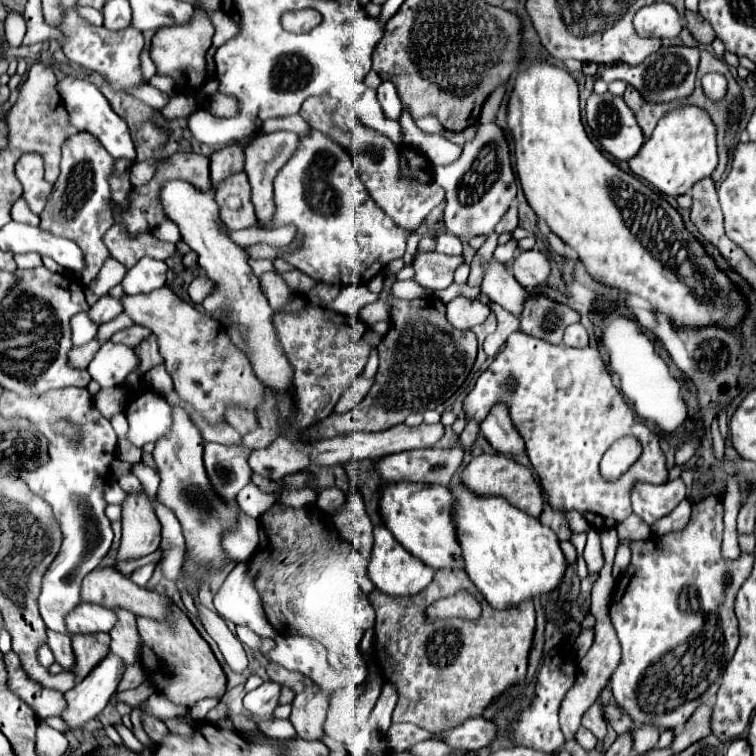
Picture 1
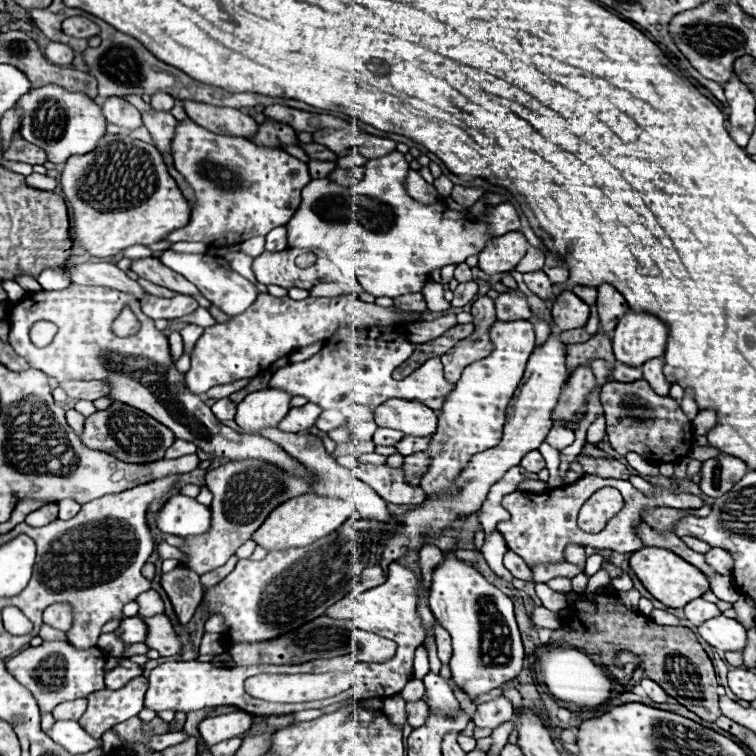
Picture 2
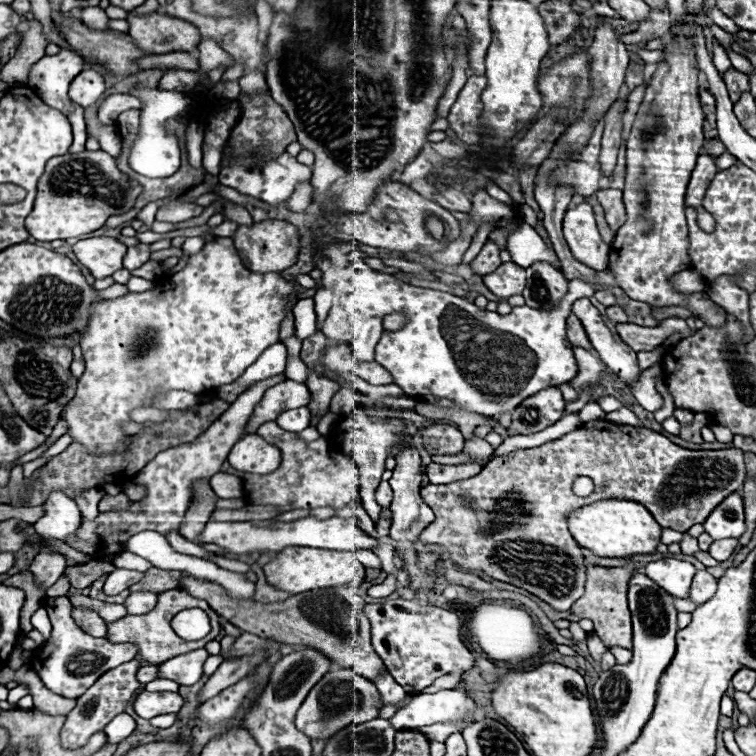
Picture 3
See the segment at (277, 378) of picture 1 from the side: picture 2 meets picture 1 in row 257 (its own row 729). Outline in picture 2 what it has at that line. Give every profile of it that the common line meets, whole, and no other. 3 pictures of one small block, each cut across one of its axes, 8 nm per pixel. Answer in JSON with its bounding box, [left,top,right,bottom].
[198,712,252,749]

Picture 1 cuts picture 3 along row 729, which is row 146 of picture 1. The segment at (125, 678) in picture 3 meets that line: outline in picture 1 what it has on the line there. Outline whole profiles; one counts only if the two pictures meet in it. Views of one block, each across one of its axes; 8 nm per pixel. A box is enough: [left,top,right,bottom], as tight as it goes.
[40,132,116,286]

